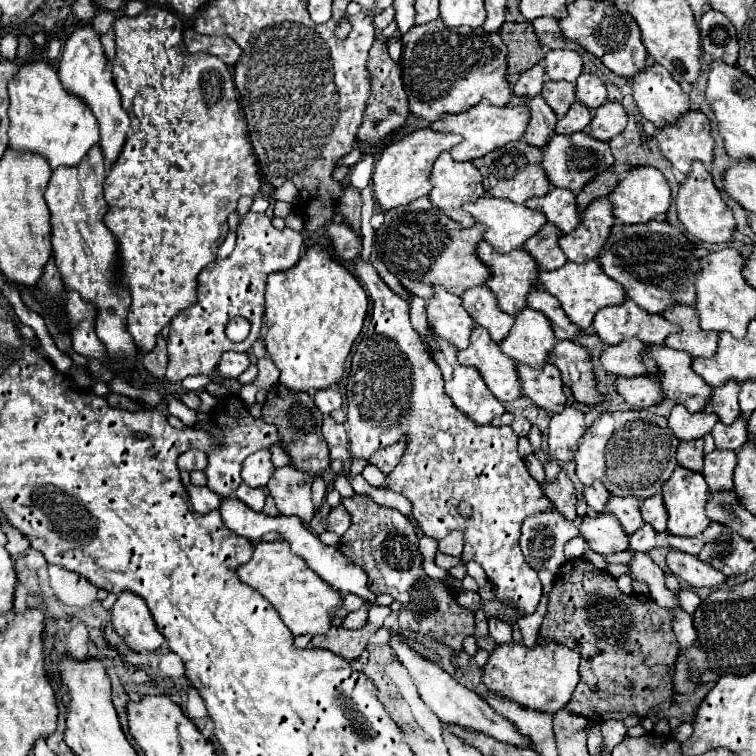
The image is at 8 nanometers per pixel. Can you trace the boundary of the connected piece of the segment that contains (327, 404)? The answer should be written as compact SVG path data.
M323 388L315 392L315 404L323 414L329 414L335 408L341 408L343 398L335 388Z

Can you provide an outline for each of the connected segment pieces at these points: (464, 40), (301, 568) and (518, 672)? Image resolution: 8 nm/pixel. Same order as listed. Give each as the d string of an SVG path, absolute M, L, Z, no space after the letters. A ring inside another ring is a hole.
M441 18L433 20L431 24L413 26L403 38L403 54L401 54L401 68L403 68L403 84L409 96L409 108L415 116L425 118L427 122L441 120L445 114L459 114L467 108L473 108L481 100L489 100L495 106L507 106L513 98L511 84L507 80L507 46L503 44L501 36L485 32L479 28L447 28Z
M259 542L255 546L253 558L243 564L239 570L239 578L261 592L279 612L283 624L293 632L293 636L301 634L323 634L333 626L331 610L343 608L343 596L331 588L319 574L315 574L307 562L293 554L289 544L283 542Z
M517 642L497 644L487 664L483 666L483 684L487 688L517 704L523 704L525 708L549 714L555 714L571 700L577 682L579 682L579 654L559 642L549 644L537 642L533 648Z

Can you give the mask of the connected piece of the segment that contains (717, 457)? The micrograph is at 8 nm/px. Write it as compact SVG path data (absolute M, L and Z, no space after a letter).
M713 450L705 456L703 478L709 484L709 492L727 492L733 488L733 470L737 466L737 456L731 450Z

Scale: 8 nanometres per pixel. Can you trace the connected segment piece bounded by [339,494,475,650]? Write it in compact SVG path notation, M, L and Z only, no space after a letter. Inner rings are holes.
M355 494L353 498L341 498L341 504L351 514L351 526L339 542L341 552L355 564L359 564L369 576L369 588L375 594L391 594L401 602L399 624L403 630L433 636L453 650L463 648L463 638L475 632L473 612L457 604L453 590L441 580L431 580L423 572L423 556L417 548L417 534L407 516L399 510L381 506L369 496Z

